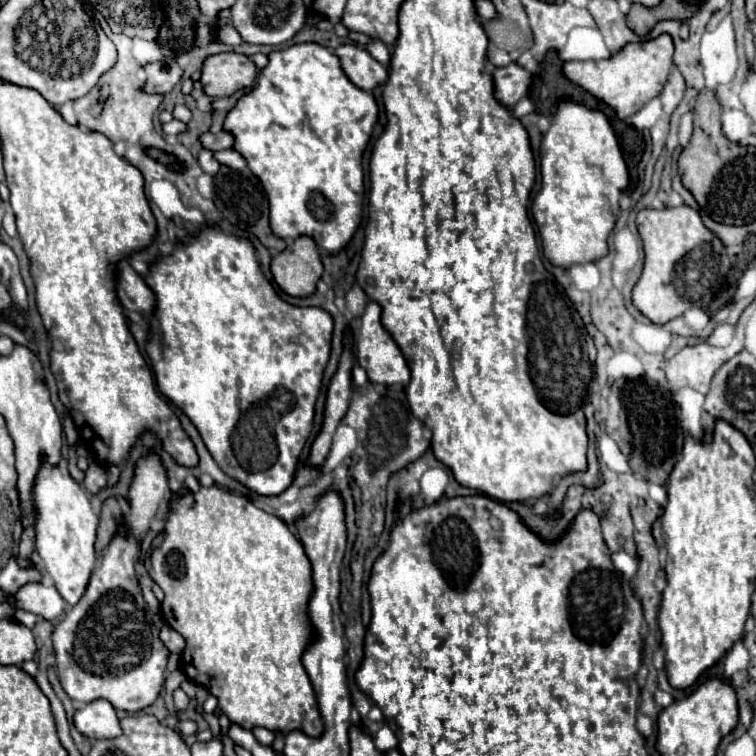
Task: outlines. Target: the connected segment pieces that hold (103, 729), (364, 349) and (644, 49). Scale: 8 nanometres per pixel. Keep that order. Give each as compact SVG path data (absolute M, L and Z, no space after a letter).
M97 699L87 703L75 713L75 727L91 741L113 739L123 733L117 709L107 699Z
M369 301L365 307L365 313L361 317L361 331L359 331L359 339L355 343L355 355L357 355L357 363L367 371L369 381L373 383L385 383L385 385L409 385L411 379L411 371L407 367L407 361L401 353L401 349L397 347L397 343L393 341L393 337L387 333L387 329L383 329L381 323L381 305L375 301Z
M661 33L657 39L627 43L623 49L603 61L569 61L563 65L563 73L569 81L581 85L585 91L613 107L619 119L627 119L661 93L673 65L673 51L675 47L671 35Z

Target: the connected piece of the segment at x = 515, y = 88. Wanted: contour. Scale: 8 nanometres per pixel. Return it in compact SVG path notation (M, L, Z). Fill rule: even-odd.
M511 63L507 67L497 67L493 71L493 79L495 79L495 95L497 99L507 105L513 107L521 97L525 97L531 89L531 81L533 81L533 73L529 73L527 69L523 69L517 63Z

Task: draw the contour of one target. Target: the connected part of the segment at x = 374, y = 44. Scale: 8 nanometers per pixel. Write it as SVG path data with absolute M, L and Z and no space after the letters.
M373 37L367 45L365 45L365 49L367 49L367 53L371 53L371 57L375 57L381 65L389 65L389 49L387 49L387 45L381 41L381 39L377 39L377 37Z

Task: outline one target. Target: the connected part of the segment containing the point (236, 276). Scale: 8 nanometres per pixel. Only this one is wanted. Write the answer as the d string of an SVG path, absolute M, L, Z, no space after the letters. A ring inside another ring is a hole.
M207 225L203 229L197 229L193 233L187 233L185 239L179 239L173 243L173 251L169 255L163 255L157 263L153 263L149 267L149 271L143 275L145 283L149 285L149 289L155 293L155 311L153 311L153 321L157 325L151 325L149 329L149 339L147 339L147 355L151 359L151 365L153 365L153 371L155 371L155 381L157 381L157 387L159 391L175 405L179 407L189 419L191 423L197 427L199 435L203 437L203 443L205 447L209 449L211 457L217 461L217 465L233 479L237 479L239 483L243 483L245 487L253 489L255 493L259 495L279 495L283 493L289 485L291 485L291 479L293 479L293 473L295 473L295 465L297 465L297 459L309 439L309 433L313 429L313 417L315 417L315 401L317 401L317 395L319 395L319 389L321 389L321 379L323 379L323 371L325 371L325 365L329 361L329 351L331 351L331 333L333 333L333 319L331 315L325 311L325 309L319 309L319 307L295 307L287 301L283 301L277 291L273 289L271 281L265 279L261 267L259 267L259 261L257 261L257 255L255 255L255 247L249 239L241 239L241 237L235 237L235 235L225 235L219 227L215 225ZM263 401L263 405L259 405L259 409L255 409L255 413L247 413L247 417L243 417L243 421L239 421L239 413L249 411L255 408L260 402ZM235 421L239 421L239 433L235 433L235 437L255 437L255 439L237 439L237 441L229 441L231 437L231 429L235 427ZM275 437L277 437L277 449L279 449L279 457L277 457L277 463L275 463ZM259 463L265 463L267 469L259 469L259 473L251 473L251 471L245 471L245 469L251 469L251 465L259 465Z

